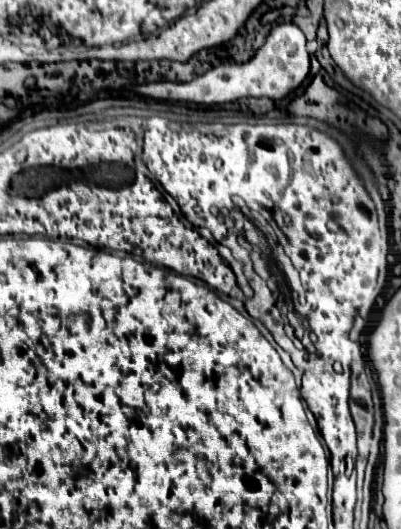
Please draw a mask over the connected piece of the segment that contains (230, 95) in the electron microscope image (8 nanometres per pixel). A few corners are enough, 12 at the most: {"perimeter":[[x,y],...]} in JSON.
{"perimeter":[[271,30],[255,58],[191,82],[141,84],[155,100],[281,100],[309,74],[305,34]]}

